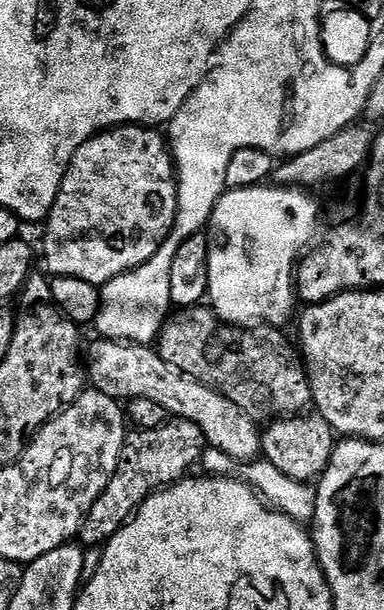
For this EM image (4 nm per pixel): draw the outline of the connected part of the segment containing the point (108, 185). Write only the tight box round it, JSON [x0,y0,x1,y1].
[41,125,179,286]

